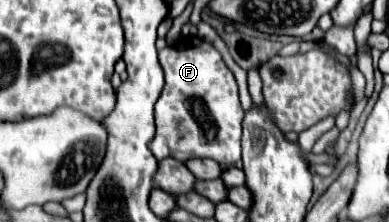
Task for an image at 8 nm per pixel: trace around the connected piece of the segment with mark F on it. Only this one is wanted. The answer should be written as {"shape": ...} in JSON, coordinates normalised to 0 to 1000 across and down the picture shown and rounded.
{"shape":[[[488,162],[488,171],[463,171],[442,207],[411,225],[406,261],[422,306],[427,378],[401,459],[401,613],[386,640],[386,676],[401,703],[401,721],[452,712],[463,730],[478,730],[488,712],[545,712],[571,757],[617,730],[617,595],[622,595],[627,495],[617,477],[602,333],[581,297],[571,243],[524,171]]]}

